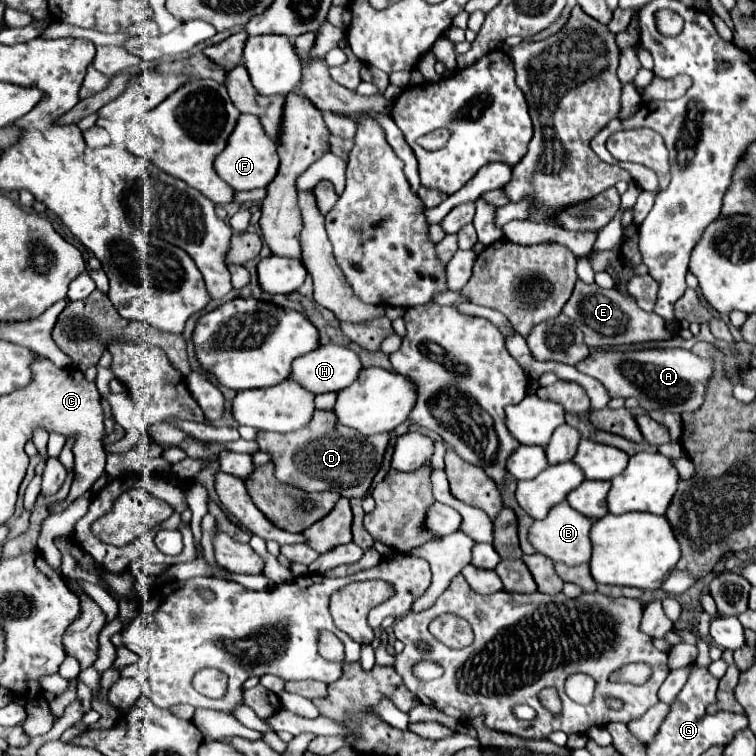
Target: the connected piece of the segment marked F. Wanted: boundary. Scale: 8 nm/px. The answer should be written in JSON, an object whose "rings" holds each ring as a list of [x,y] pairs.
{"rings":[[[241,114],[237,126],[229,138],[227,148],[215,160],[215,170],[217,170],[219,178],[223,178],[233,190],[265,188],[275,178],[277,168],[279,168],[277,144],[265,134],[257,116]]]}

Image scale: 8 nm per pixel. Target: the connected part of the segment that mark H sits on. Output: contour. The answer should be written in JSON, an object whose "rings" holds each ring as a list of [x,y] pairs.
{"rings":[[[327,344],[297,358],[291,378],[315,394],[339,392],[355,382],[361,368],[361,360],[353,350],[339,344]]]}

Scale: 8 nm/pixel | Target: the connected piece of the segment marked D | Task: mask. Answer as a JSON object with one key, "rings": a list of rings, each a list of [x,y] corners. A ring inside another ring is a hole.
{"rings":[[[315,410],[313,420],[303,428],[287,434],[259,432],[259,448],[269,452],[275,464],[275,476],[279,482],[301,488],[305,492],[333,490],[345,498],[365,498],[369,486],[381,468],[389,434],[361,436],[353,428],[341,426],[333,410]]]}

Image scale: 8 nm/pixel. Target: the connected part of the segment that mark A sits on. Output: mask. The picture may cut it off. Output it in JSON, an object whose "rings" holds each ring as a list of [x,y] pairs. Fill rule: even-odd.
{"rings":[[[667,348],[667,350],[637,350],[637,352],[619,352],[619,350],[591,350],[585,362],[579,362],[575,368],[583,374],[597,378],[607,386],[613,398],[637,398],[643,410],[661,410],[661,412],[695,412],[701,408],[707,396],[709,380],[713,378],[713,358],[699,358],[689,350]]]}

